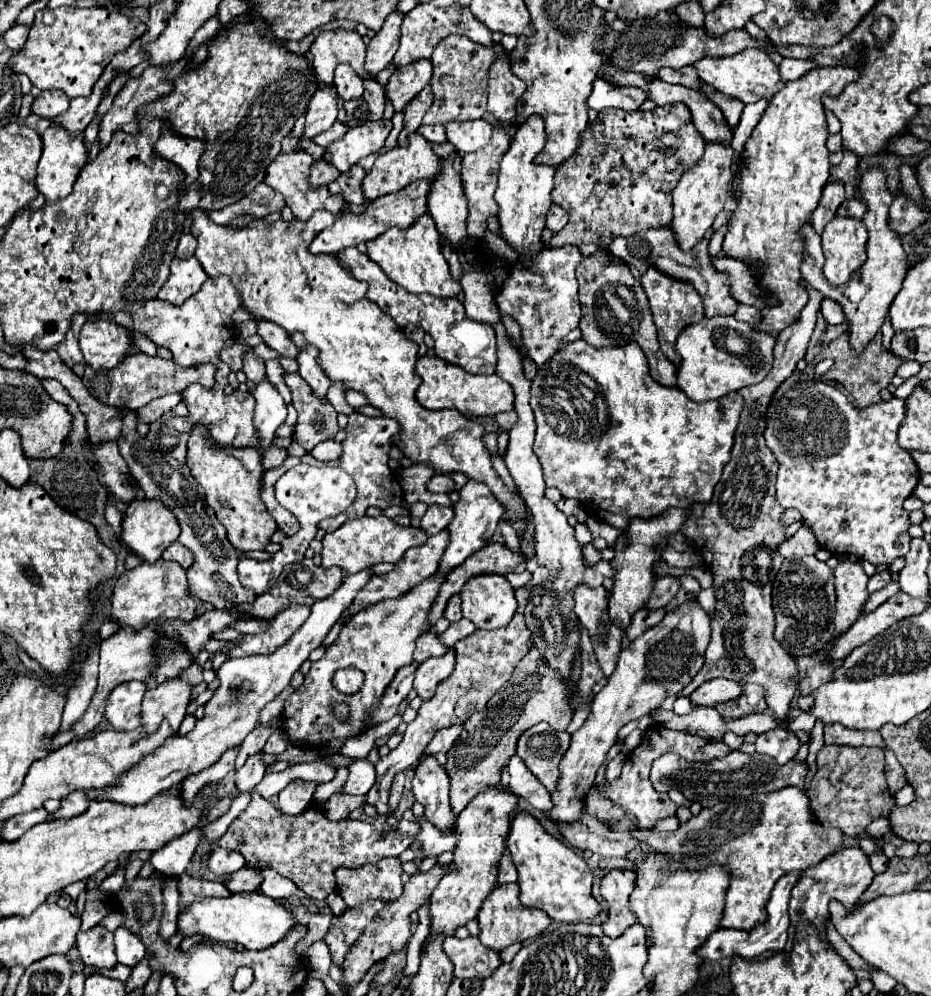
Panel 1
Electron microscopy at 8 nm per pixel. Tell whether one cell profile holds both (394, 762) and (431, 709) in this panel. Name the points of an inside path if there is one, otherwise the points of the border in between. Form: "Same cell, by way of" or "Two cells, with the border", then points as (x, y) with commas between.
Same cell, by way of (408, 746)

